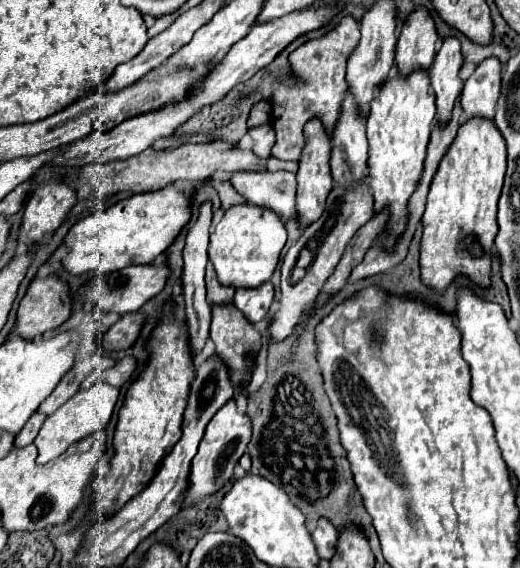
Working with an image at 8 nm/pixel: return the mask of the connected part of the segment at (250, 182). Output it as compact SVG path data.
M237 171L231 175L233 187L253 205L267 207L283 219L295 219L297 179L289 171Z

